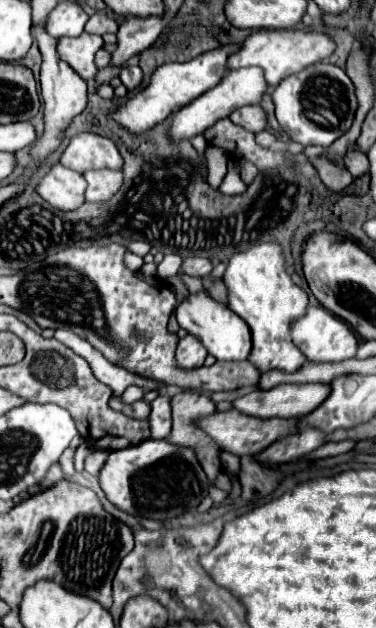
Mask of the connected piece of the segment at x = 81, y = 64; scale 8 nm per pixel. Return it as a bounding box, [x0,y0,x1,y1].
[58,34,104,80]

